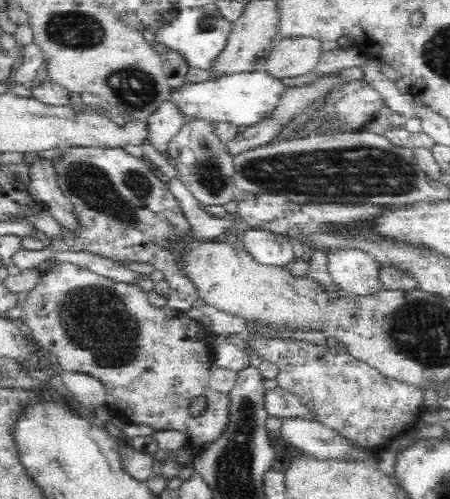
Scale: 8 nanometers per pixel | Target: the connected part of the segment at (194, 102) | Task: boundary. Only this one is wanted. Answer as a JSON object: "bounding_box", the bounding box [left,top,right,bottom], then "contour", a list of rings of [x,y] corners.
{"bounding_box":[171,69,292,128],"contour":[[[265,69],[248,73],[231,74],[223,78],[185,84],[173,90],[171,98],[186,117],[211,119],[217,123],[228,122],[238,128],[255,126],[274,116],[279,100],[292,87],[271,76]]]}

